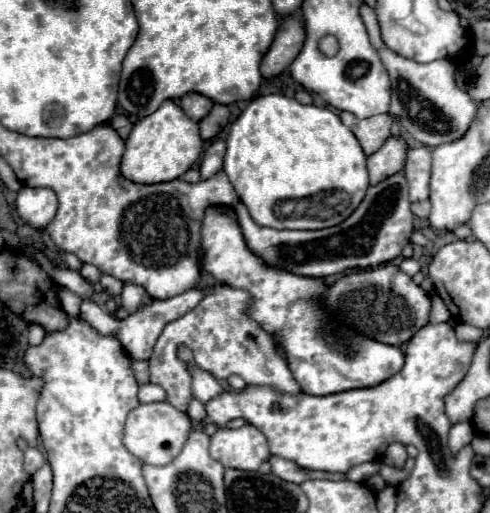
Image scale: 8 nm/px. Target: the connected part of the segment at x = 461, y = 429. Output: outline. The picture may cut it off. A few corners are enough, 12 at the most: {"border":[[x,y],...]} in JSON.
{"border":[[469,422],[455,424],[449,432],[449,450],[457,454],[473,440]]}

